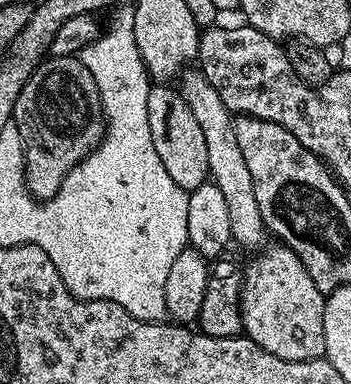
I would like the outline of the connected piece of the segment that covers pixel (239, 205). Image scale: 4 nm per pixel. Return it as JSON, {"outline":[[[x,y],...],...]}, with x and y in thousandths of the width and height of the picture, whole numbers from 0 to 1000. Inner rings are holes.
{"outline":[[[567,180],[530,182],[513,198],[510,234],[533,263],[544,297],[556,302],[556,315],[567,315],[567,336],[578,336],[578,359],[590,375],[595,466],[632,497],[635,513],[647,521],[664,609],[661,630],[678,633],[687,643],[741,646],[758,630],[761,604],[749,565],[738,555],[738,523],[726,523],[726,471],[715,471],[704,419],[692,419],[681,365],[670,359],[664,292],[647,284],[647,273],[635,273],[635,263],[624,263],[624,242],[613,242],[613,221],[601,221],[601,211],[590,211],[590,201]]]}

